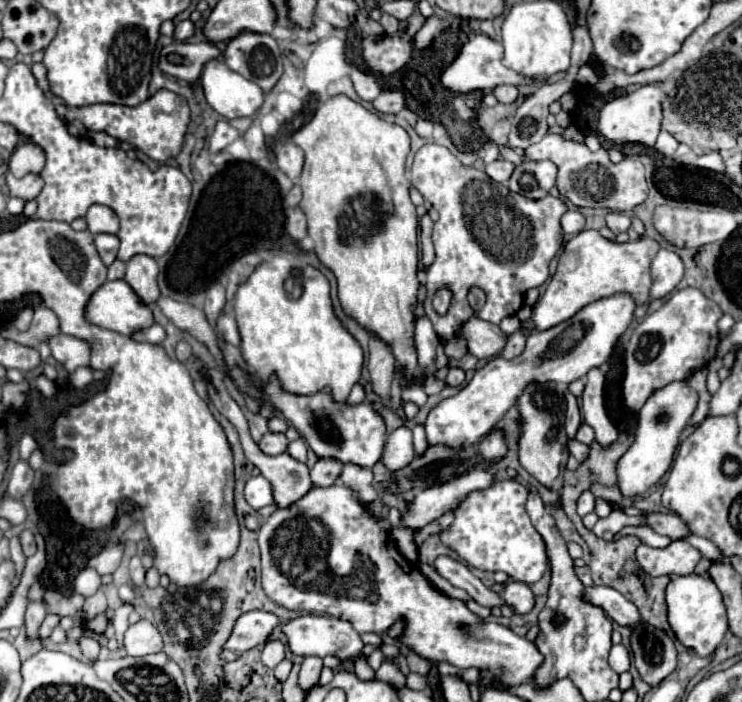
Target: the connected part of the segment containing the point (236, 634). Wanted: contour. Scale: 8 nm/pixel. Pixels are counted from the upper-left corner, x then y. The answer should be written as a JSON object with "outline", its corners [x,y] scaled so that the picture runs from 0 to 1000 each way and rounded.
{"outline":[[[334,870],[321,879],[310,910],[302,916],[302,925],[310,927],[334,927],[350,916],[356,916],[364,899],[375,890],[375,879],[358,870]]]}

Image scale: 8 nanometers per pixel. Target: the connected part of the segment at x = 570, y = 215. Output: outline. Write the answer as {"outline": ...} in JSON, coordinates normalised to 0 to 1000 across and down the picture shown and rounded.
{"outline":[[[776,298],[765,301],[765,303],[757,309],[757,326],[760,326],[760,332],[776,335],[776,332],[782,332],[787,323],[790,323],[790,312],[787,312]]]}

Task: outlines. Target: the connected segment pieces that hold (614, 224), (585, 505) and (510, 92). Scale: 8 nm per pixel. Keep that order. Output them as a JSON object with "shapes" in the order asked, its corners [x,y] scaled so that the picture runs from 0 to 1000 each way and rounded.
{"shapes":[[[[819,303],[817,306],[817,321],[827,329],[827,332],[836,332],[836,329],[846,329],[849,323],[849,309],[844,303]]],[[[787,699],[784,705],[782,705],[782,711],[779,711],[779,734],[782,736],[787,736],[787,734],[792,734],[792,731],[798,731],[801,728],[801,705],[795,702],[795,699]]],[[[674,121],[674,124],[668,124],[663,132],[666,132],[666,138],[668,138],[674,147],[679,147],[679,150],[687,150],[687,147],[693,147],[693,144],[698,141],[698,127],[690,124],[690,121]]]]}

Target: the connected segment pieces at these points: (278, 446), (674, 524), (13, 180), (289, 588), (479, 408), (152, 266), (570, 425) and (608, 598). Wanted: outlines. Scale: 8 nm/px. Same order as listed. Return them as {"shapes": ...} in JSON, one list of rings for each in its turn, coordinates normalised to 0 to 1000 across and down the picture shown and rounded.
{"shapes":[[[[358,617],[353,620],[353,625],[348,628],[348,637],[353,645],[358,648],[377,648],[385,642],[388,637],[388,625],[383,623],[383,617]]],[[[879,731],[879,734],[871,734],[873,739],[873,748],[889,759],[889,762],[898,762],[903,765],[906,771],[914,771],[914,768],[925,768],[930,762],[930,754],[925,751],[925,745],[919,745],[919,739],[914,739],[914,734],[908,731]]],[[[13,244],[8,246],[8,258],[11,258],[11,269],[16,281],[27,281],[32,286],[43,286],[51,281],[51,275],[57,272],[59,261],[54,249],[35,249],[35,252],[19,252]]],[[[461,691],[420,694],[391,722],[369,728],[348,754],[348,774],[353,788],[353,836],[358,848],[380,865],[456,879],[474,887],[485,905],[518,905],[534,885],[544,885],[544,899],[534,913],[574,942],[601,942],[620,956],[633,950],[660,953],[677,973],[685,976],[717,973],[722,953],[730,947],[730,930],[725,922],[720,922],[720,916],[709,907],[701,907],[671,887],[658,887],[642,879],[625,862],[625,856],[609,853],[582,836],[566,811],[536,788],[523,756],[523,722],[512,711],[509,717],[482,717],[482,711],[477,711],[477,699],[466,699]]],[[[833,417],[790,434],[774,452],[744,469],[714,474],[704,506],[687,514],[679,509],[660,511],[652,523],[642,526],[636,543],[620,560],[590,574],[580,585],[571,605],[577,628],[601,631],[606,637],[636,634],[677,597],[712,546],[747,543],[765,548],[787,537],[795,526],[822,516],[830,486],[852,460],[857,437],[860,434],[854,432],[852,420]]],[[[181,363],[181,369],[175,369],[170,375],[167,397],[178,409],[178,415],[186,420],[189,432],[194,432],[194,434],[205,434],[216,423],[210,392],[213,392],[213,377],[205,366]]],[[[763,557],[763,577],[765,577],[765,583],[763,583],[763,603],[760,605],[763,605],[765,623],[774,623],[774,617],[776,617],[784,597],[782,597],[782,583],[779,583],[776,563],[768,560],[768,557]]],[[[790,836],[790,856],[811,865],[833,890],[846,890],[849,896],[865,887],[865,876],[860,876],[860,865],[846,856],[838,845],[822,836]]]]}

